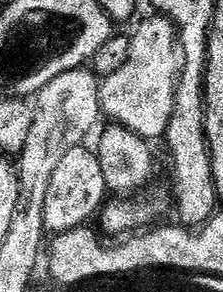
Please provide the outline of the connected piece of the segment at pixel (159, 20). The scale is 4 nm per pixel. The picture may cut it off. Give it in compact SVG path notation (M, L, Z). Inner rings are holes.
M153 16L143 26L134 30L134 35L129 35L130 47L127 60L116 72L101 79L98 99L102 101L102 114L110 117L111 123L128 128L147 140L161 139L168 128L168 120L172 120L174 111L174 97L178 87L180 73L180 51L178 49L178 33L174 25L167 18Z

